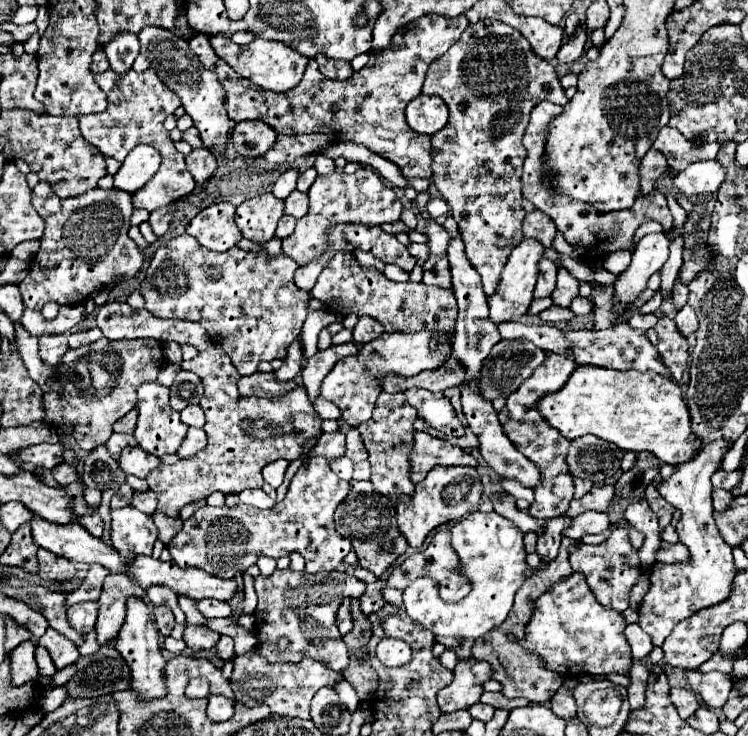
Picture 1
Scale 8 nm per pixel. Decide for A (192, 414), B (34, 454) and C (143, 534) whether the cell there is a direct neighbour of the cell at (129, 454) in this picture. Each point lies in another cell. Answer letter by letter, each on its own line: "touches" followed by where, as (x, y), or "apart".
A: apart
B: apart
C: apart

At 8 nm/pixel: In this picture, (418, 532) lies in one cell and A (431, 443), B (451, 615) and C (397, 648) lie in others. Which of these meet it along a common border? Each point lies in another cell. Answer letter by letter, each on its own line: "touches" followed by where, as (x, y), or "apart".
A: touches (445, 466)
B: touches (464, 516)
C: apart

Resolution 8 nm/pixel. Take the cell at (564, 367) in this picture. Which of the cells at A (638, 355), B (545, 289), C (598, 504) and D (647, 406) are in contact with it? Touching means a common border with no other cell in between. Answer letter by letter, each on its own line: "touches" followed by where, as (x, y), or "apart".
A: touches (564, 354)
B: apart
C: touches (568, 506)
D: touches (544, 417)

